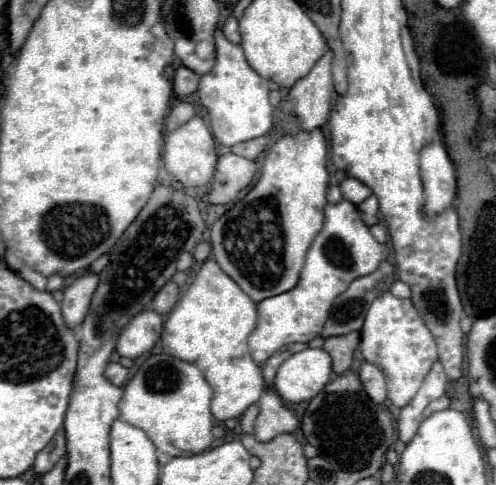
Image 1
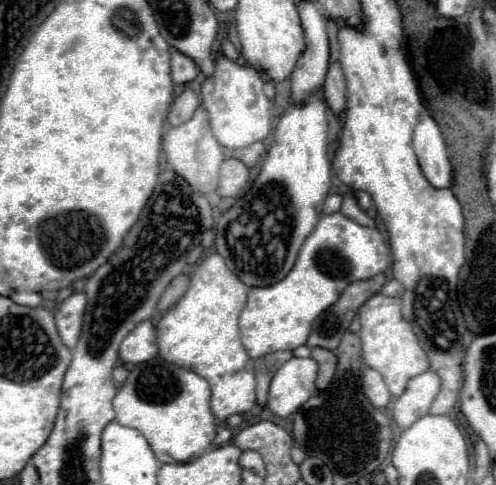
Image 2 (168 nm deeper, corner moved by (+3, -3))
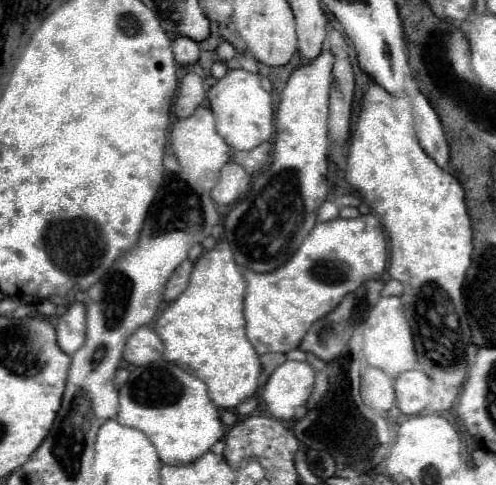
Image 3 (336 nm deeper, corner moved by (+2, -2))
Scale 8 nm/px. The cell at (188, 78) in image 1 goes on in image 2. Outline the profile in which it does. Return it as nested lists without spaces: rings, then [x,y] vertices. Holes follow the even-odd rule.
[[[174,50],[172,52],[172,80],[176,84],[188,84],[196,78],[196,74],[198,74],[198,64],[186,54]]]

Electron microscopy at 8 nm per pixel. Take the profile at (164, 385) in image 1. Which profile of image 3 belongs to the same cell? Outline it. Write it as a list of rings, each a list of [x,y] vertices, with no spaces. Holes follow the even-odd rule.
[[[165,361],[153,363],[153,371],[149,365],[131,371],[129,381],[119,389],[117,421],[143,431],[155,445],[159,459],[167,465],[173,465],[175,461],[191,463],[205,455],[211,445],[223,437],[219,411],[207,395],[207,385]],[[167,373],[173,377],[171,381]]]

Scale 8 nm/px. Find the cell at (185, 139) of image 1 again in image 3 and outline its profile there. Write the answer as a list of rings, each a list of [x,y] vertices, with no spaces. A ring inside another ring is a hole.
[[[199,107],[191,117],[179,119],[173,125],[169,139],[171,139],[171,149],[177,157],[177,161],[181,163],[181,167],[191,175],[207,179],[209,185],[215,185],[221,167],[229,161],[231,147],[215,131],[215,119],[213,119],[211,109],[209,107]]]

